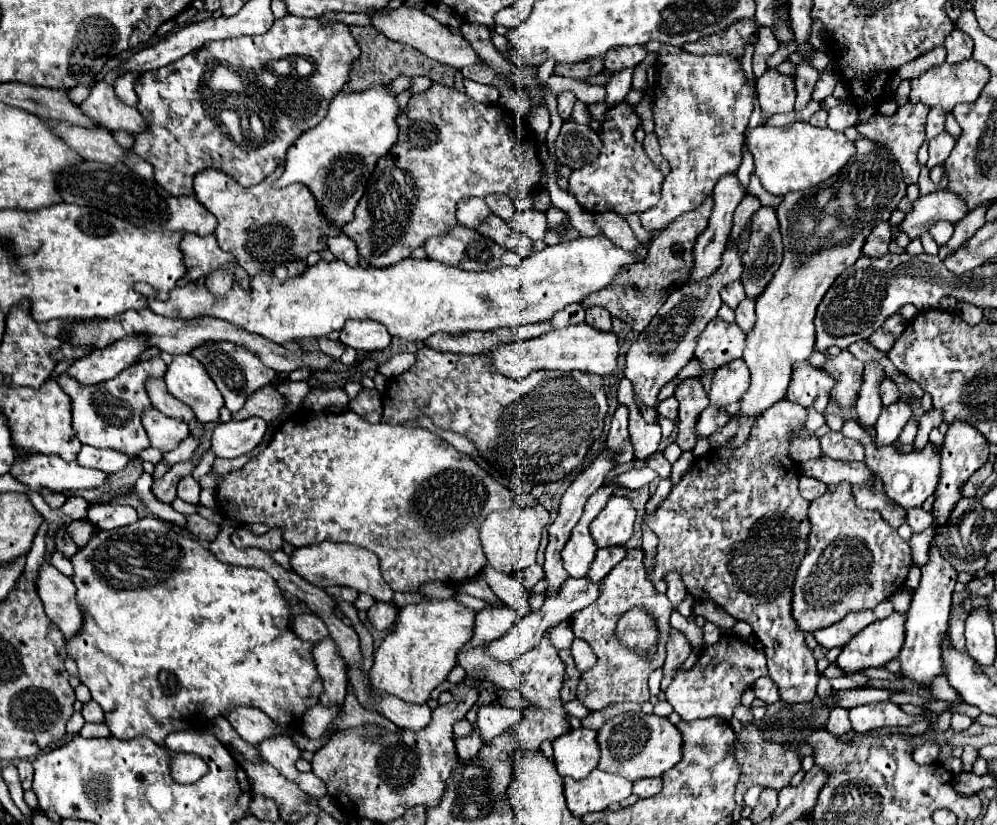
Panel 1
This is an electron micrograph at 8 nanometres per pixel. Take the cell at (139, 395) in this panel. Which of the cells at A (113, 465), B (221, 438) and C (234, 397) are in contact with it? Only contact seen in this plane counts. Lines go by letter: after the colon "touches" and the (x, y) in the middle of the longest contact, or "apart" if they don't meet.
A: touches (110, 447)
B: apart
C: apart

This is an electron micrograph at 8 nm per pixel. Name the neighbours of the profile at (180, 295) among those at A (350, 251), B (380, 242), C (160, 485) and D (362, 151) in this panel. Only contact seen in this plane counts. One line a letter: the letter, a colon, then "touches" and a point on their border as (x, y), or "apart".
A: touches (346, 261)
B: touches (390, 265)
C: apart
D: apart

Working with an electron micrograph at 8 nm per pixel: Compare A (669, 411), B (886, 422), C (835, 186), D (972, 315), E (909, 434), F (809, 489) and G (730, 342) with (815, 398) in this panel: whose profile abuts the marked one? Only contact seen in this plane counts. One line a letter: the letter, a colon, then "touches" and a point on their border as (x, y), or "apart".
A: apart
B: apart
C: touches (792, 373)
D: apart
E: apart
F: apart
G: apart

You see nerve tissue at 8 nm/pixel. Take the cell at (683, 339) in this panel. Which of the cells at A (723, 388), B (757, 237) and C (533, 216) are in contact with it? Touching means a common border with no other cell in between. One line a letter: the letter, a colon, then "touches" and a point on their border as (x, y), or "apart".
A: apart
B: touches (742, 266)
C: apart

